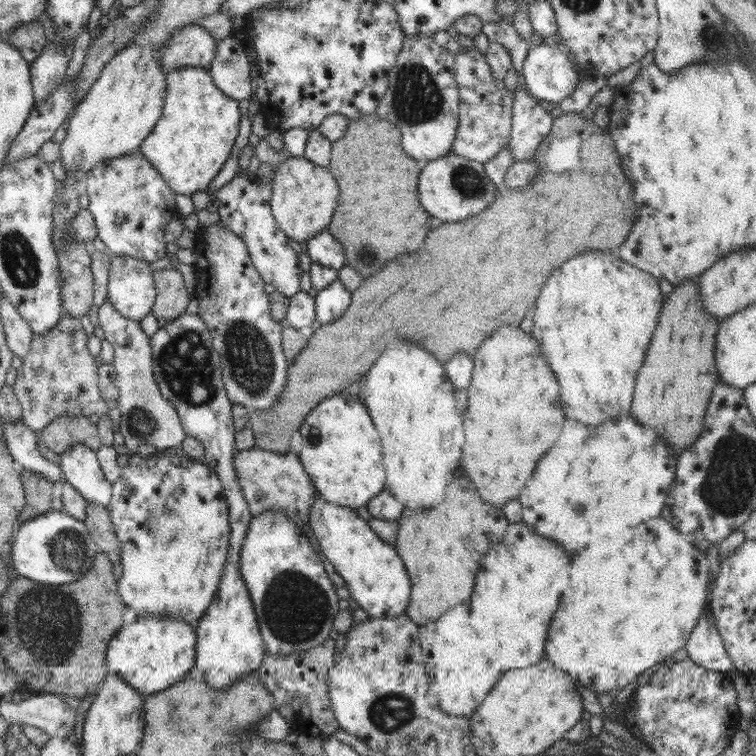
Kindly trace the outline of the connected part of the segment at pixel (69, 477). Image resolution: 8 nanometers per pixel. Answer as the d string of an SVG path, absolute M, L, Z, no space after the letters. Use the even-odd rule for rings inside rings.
M84 443L71 444L61 454L58 465L65 474L65 480L86 500L108 508L112 484L105 479L95 450Z

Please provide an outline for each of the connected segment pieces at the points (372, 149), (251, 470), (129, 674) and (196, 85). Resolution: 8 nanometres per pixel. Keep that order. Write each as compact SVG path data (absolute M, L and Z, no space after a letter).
M375 113L350 121L346 134L332 143L329 171L338 180L340 198L338 208L333 214L326 230L342 244L346 254L345 265L354 268L362 278L378 272L388 260L398 254L414 252L424 244L428 230L432 228L432 216L422 210L418 202L418 162L410 158L400 144L401 133L390 122L381 120Z
M254 447L236 452L233 463L252 517L269 510L280 510L292 518L299 528L304 528L304 524L309 522L316 490L298 455L290 451L280 454Z
M138 617L132 624L122 626L108 644L106 653L107 671L116 673L118 677L121 677L144 696L161 692L182 680L191 668L196 666L195 646L198 642L196 629L196 625L188 625L184 621L174 621L174 618L170 617Z
M182 66L176 70L169 70L165 73L165 79L167 85L162 116L138 150L150 161L150 165L160 173L164 183L176 195L191 196L198 191L207 191L230 157L242 118L239 101L228 98L214 84L208 69L200 66Z

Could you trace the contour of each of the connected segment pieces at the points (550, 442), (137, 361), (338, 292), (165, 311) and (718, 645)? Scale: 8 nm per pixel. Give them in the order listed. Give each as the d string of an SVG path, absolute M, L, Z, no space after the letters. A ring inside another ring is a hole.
M503 326L486 337L473 354L474 370L470 387L466 390L468 410L462 414L466 444L460 466L474 482L478 494L488 504L502 507L504 502L518 498L531 478L536 463L558 440L564 423L560 385L541 353L537 340L519 326Z
M110 303L99 306L98 320L105 332L105 339L112 344L115 352L112 362L115 368L113 383L119 390L119 432L124 436L124 451L134 454L140 444L152 444L160 451L180 448L187 434L174 405L162 397L154 380L153 352L149 336L146 336L138 321L122 316Z
M336 279L330 286L318 291L315 297L315 319L328 324L339 319L351 303L351 292Z
M175 268L153 272L157 295L151 312L161 322L178 318L186 312L191 295L184 287L182 273Z
M707 610L700 616L698 624L692 630L686 643L685 648L688 653L688 659L698 664L698 666L705 667L707 670L727 674L734 669L734 663L728 657L723 642L722 636L716 629L716 620Z

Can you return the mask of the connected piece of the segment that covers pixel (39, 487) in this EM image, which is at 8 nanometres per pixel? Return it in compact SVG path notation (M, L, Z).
M26 469L22 470L19 475L25 490L26 501L22 514L18 516L18 522L21 525L35 516L51 510L53 482L41 474Z

